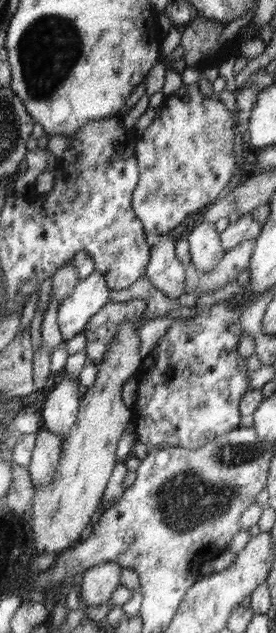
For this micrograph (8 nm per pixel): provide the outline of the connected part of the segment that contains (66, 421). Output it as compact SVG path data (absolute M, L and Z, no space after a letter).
M68 376L62 377L56 387L38 404L43 427L62 438L69 435L78 417L78 405L81 405L78 393L78 381L68 379Z

